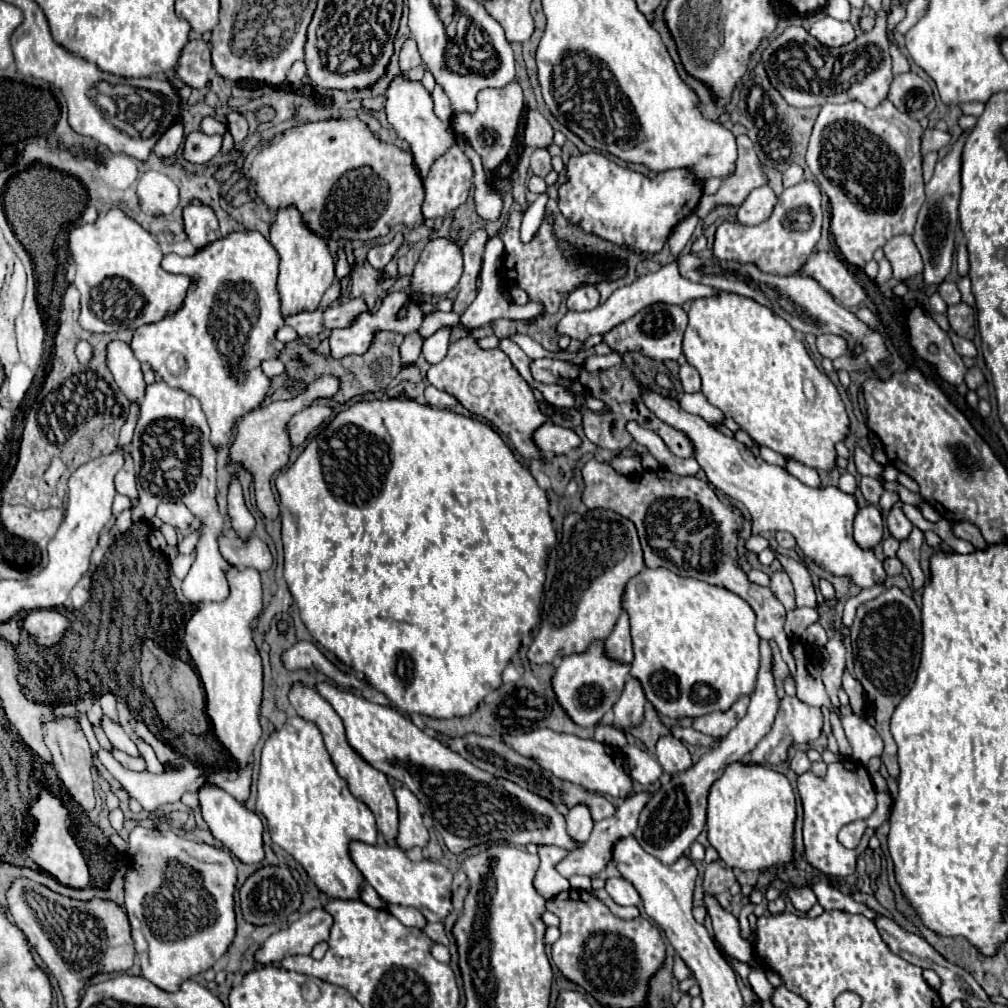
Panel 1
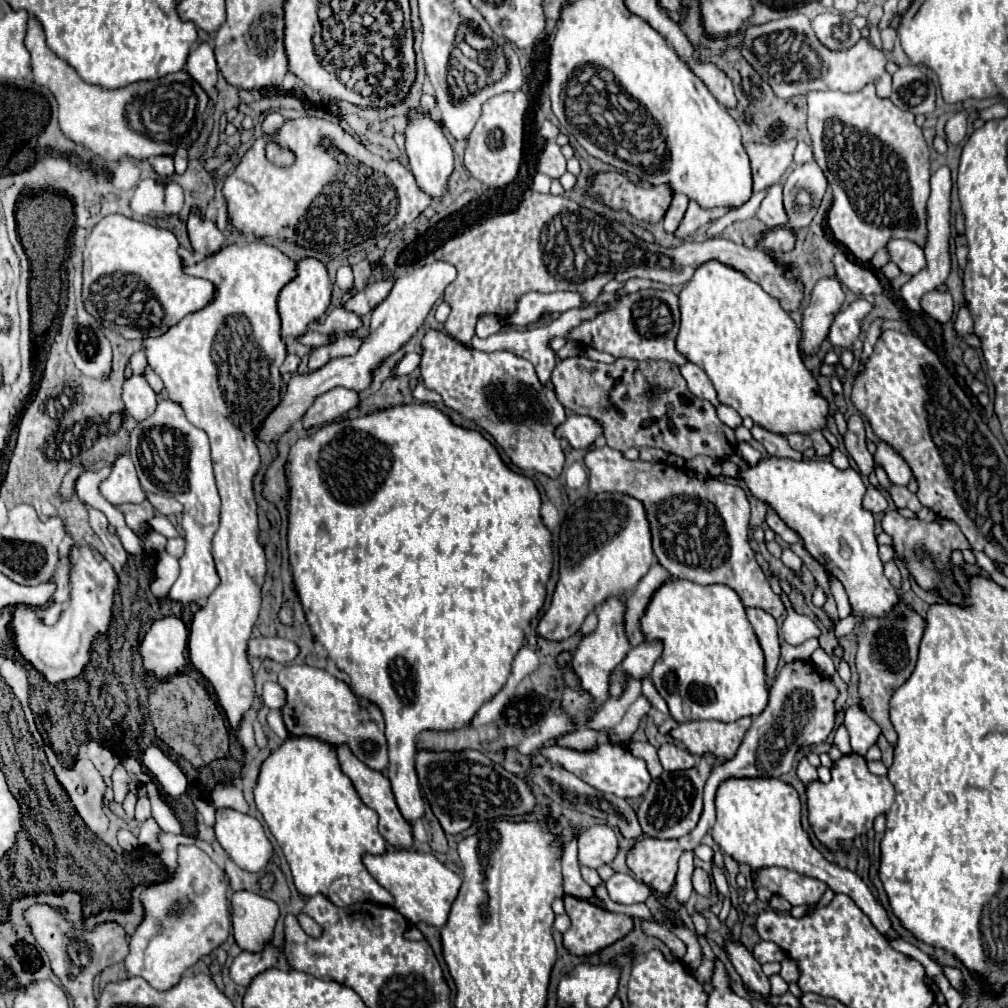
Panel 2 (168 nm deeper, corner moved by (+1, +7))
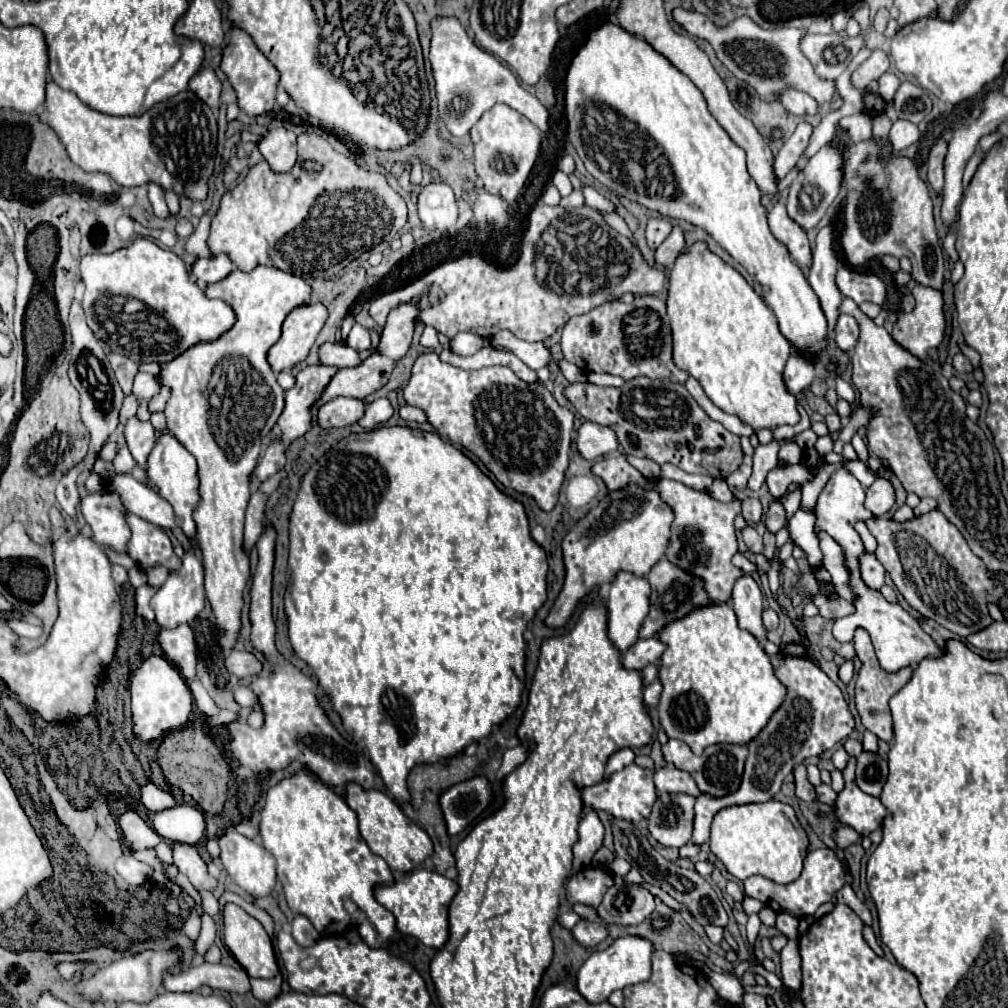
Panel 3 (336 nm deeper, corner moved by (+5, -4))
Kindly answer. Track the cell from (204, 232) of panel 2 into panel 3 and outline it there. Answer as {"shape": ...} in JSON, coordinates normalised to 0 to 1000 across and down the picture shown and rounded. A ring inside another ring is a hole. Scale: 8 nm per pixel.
{"shape":[[[215,253],[213,257],[201,255],[193,259],[191,273],[195,275],[195,279],[201,279],[199,283],[209,283],[223,277],[231,267],[233,263],[229,261],[229,257],[225,257],[225,253]]]}

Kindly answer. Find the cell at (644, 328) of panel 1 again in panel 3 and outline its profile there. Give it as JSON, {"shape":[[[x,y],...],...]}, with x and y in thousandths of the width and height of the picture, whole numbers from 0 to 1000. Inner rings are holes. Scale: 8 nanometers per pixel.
{"shape":[[[632,293],[626,303],[606,299],[586,307],[584,311],[566,314],[559,324],[557,346],[559,354],[574,366],[614,372],[620,378],[636,372],[656,378],[664,376],[670,380],[680,380],[684,376],[684,372],[672,366],[666,356],[664,314],[660,309],[660,299],[650,293]]]}

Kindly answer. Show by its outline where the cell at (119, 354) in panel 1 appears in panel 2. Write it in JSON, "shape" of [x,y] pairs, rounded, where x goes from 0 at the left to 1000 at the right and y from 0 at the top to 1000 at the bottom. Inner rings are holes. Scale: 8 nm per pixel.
{"shape":[[[130,371],[122,379],[122,399],[128,411],[138,419],[142,417],[142,413],[148,413],[154,407],[156,391],[142,373]]]}

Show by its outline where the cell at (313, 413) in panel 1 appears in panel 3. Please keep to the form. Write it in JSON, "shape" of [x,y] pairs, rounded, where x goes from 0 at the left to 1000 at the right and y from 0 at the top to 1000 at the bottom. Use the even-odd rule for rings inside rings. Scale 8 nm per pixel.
{"shape":[[[332,394],[316,406],[316,420],[320,426],[344,424],[362,412],[362,400],[348,394]]]}

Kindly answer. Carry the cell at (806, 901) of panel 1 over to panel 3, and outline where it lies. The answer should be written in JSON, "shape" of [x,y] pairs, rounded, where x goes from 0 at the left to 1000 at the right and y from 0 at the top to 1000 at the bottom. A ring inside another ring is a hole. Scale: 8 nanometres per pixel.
{"shape":[[[818,840],[818,842],[809,842],[809,844],[801,846],[797,866],[791,874],[781,876],[781,878],[773,878],[773,876],[759,872],[759,870],[743,870],[737,874],[737,884],[739,884],[739,890],[753,892],[753,894],[761,896],[771,906],[777,904],[787,910],[801,910],[801,908],[807,908],[813,898],[824,894],[828,884],[832,884],[836,878],[840,878],[844,874],[846,874],[846,870],[840,862],[840,856],[836,852],[832,852],[826,842]]]}

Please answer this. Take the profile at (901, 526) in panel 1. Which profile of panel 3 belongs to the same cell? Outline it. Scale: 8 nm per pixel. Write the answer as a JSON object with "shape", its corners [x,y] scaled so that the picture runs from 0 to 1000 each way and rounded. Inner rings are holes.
{"shape":[[[932,505],[922,507],[914,513],[908,513],[898,519],[890,519],[890,517],[878,515],[878,513],[864,513],[858,517],[858,521],[864,527],[864,531],[870,535],[868,553],[874,557],[878,566],[884,570],[890,586],[916,612],[930,616],[932,620],[936,620],[938,624],[941,624],[943,628],[947,628],[955,634],[963,628],[975,626],[977,622],[981,622],[985,618],[979,600],[981,598],[989,600],[993,596],[993,592],[997,590],[995,576],[981,568],[977,559],[961,545],[953,527]]]}

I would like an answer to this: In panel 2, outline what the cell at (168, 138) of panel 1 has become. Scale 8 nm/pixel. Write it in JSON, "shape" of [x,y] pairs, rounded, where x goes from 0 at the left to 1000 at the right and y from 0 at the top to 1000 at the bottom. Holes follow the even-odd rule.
{"shape":[[[160,153],[160,155],[152,155],[148,157],[148,163],[154,167],[156,173],[160,175],[170,175],[174,171],[172,167],[172,155],[170,153]]]}

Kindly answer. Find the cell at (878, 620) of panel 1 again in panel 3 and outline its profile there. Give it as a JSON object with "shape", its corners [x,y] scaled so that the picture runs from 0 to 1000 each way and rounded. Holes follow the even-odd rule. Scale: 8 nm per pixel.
{"shape":[[[854,622],[848,626],[846,638],[848,638],[850,652],[856,658],[856,662],[854,662],[852,670],[850,670],[850,678],[848,678],[848,699],[850,699],[850,705],[852,705],[852,711],[854,711],[856,719],[858,719],[858,723],[862,723],[872,733],[876,733],[876,735],[882,737],[886,733],[886,713],[884,713],[884,705],[882,705],[882,693],[904,674],[906,664],[904,662],[898,662],[896,666],[892,666],[888,670],[876,666],[872,662],[872,656],[870,656],[868,646],[866,646],[866,638],[864,638],[860,626],[854,624]]]}

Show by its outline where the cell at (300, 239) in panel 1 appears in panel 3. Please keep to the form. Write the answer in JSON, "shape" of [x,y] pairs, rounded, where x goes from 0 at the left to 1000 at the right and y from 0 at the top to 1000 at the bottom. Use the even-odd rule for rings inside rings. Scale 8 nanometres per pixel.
{"shape":[[[311,301],[309,305],[295,305],[289,309],[281,320],[279,336],[265,348],[269,366],[273,370],[281,370],[297,362],[311,344],[322,316],[324,307],[318,301]]]}

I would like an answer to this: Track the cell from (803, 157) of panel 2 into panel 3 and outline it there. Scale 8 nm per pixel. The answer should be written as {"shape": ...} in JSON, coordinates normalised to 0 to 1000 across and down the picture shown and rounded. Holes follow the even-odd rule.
{"shape":[[[820,112],[820,114],[814,116],[814,122],[809,126],[809,130],[805,134],[805,142],[799,148],[801,156],[809,154],[809,150],[813,150],[813,146],[820,144],[826,138],[826,134],[828,134],[828,122],[830,122],[830,114],[828,112]]]}

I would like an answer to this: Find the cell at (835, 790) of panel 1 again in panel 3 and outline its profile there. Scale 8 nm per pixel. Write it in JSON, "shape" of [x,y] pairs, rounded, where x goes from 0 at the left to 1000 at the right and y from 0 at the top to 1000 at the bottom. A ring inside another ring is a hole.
{"shape":[[[848,751],[842,753],[842,759],[836,763],[836,771],[838,771],[838,783],[832,787],[828,797],[830,813],[838,818],[844,818],[854,830],[860,830],[864,824],[874,820],[882,805],[870,791],[864,791],[850,781]]]}

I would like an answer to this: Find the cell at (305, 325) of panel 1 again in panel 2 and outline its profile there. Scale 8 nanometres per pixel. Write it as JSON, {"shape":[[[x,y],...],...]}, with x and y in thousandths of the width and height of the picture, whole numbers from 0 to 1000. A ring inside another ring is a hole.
{"shape":[[[332,306],[320,317],[307,319],[309,329],[320,329],[320,331],[330,331],[330,333],[340,333],[340,331],[352,329],[356,323],[358,323],[358,315],[340,306]]]}

